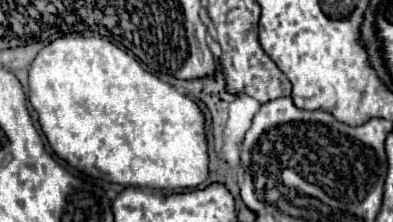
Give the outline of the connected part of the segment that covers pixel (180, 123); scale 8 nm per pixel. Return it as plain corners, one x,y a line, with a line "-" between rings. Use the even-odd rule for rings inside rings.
71,33
70,35
60,35
58,39
50,41
46,47
42,47
38,51
38,55
34,57
34,61
30,63
30,71
28,71
28,85
30,85
30,93
28,99
32,103
32,107
38,111
40,117
40,127
44,123
44,135
48,139
48,143
52,145
52,149
66,159
72,167
94,175
94,177
102,177
106,181
114,181
120,185
130,185
130,187
150,187
150,189
194,189
198,187
206,177
208,177
208,153
206,153
206,133
204,133
204,115
200,111
200,107
188,99
186,95
178,93
172,85
160,81
160,78
140,66
134,56
128,55
127,51
108,37
101,35
88,35
86,37
82,33

